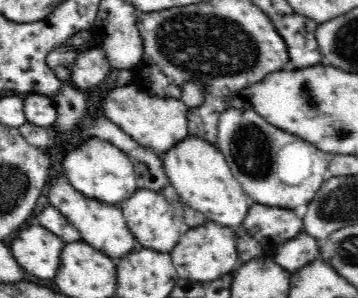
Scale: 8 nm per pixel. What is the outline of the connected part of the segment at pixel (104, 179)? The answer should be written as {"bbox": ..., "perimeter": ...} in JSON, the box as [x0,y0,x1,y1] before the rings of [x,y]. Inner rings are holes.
{"bbox":[63,137,139,205],"perimeter":[[[90,137],[74,150],[67,150],[65,155],[63,167],[68,183],[82,195],[112,205],[130,198],[139,188],[134,165],[125,152],[112,144],[112,141]]]}

